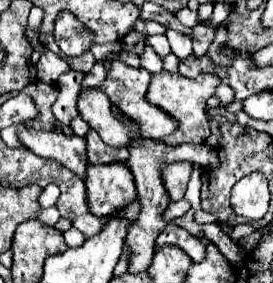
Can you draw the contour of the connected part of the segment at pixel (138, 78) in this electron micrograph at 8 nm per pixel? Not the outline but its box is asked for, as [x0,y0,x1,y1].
[101,59,177,139]

